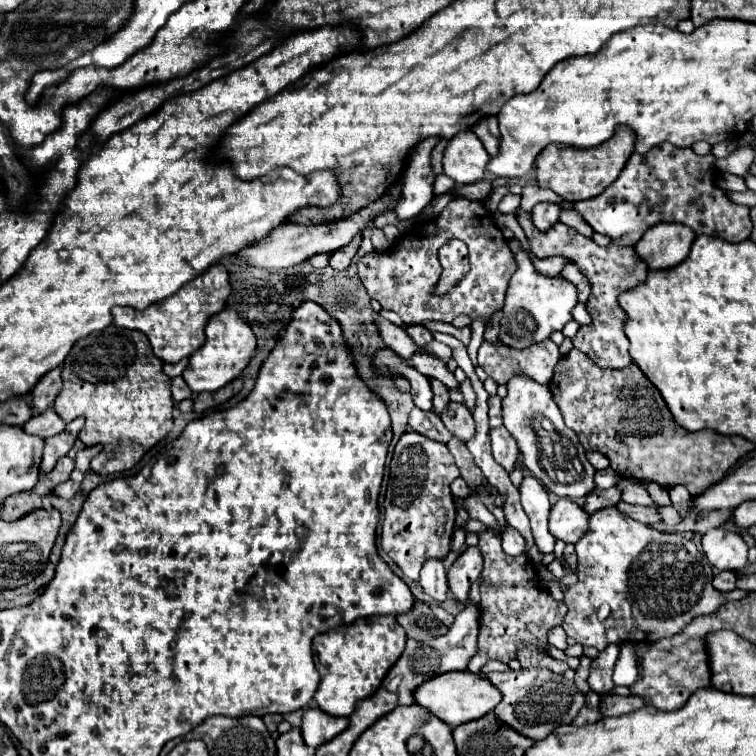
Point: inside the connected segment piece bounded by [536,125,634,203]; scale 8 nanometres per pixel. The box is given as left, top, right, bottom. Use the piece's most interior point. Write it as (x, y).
(575, 174)

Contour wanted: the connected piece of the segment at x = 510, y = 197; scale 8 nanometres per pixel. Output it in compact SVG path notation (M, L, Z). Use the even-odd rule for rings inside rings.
M508 193L498 204L498 210L502 213L514 213L519 207L521 197L512 193Z

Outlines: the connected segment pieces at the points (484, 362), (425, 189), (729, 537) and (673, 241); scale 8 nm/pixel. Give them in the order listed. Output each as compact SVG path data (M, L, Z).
M546 339L542 343L534 343L526 349L512 349L504 343L490 343L490 341L484 341L480 351L478 351L478 365L486 371L488 377L492 377L498 385L506 385L508 379L516 373L526 373L528 377L536 379L538 383L550 383L552 379L552 371L554 371L554 365L560 361L560 351L558 351L558 345L552 341L552 339Z
M428 137L418 145L414 159L406 167L404 183L402 183L402 197L394 207L394 213L400 221L410 221L416 217L434 197L432 183L434 173L430 167L430 151L440 141L440 137Z
M722 527L702 537L702 549L708 561L720 571L740 571L748 563L748 547L744 539Z
M658 223L646 231L634 249L650 271L662 271L680 265L688 257L694 239L692 229L684 225Z

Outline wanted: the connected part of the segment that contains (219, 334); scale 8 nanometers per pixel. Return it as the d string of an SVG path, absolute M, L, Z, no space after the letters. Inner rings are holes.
M224 309L208 321L206 343L190 357L190 363L184 369L182 377L194 393L218 391L220 387L234 381L246 369L254 351L256 351L256 337L254 337L252 329L242 319L238 319L236 311Z

